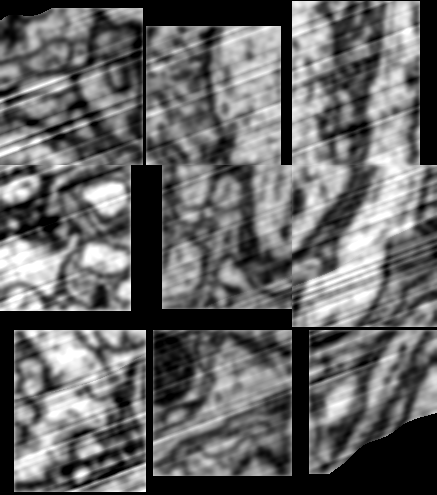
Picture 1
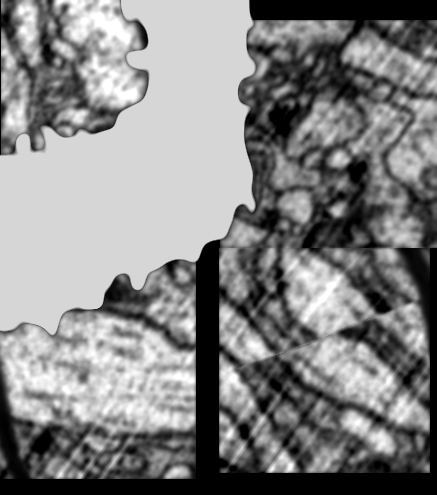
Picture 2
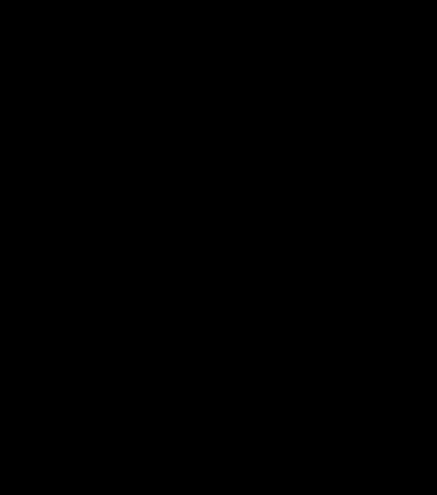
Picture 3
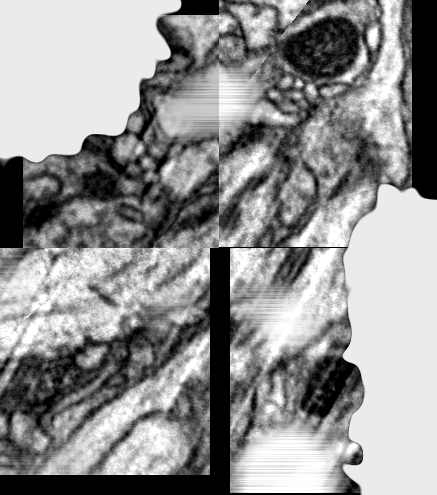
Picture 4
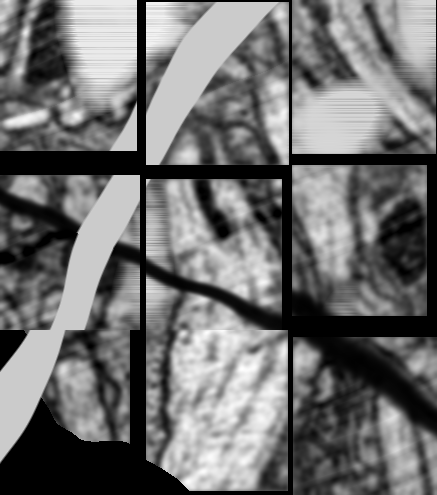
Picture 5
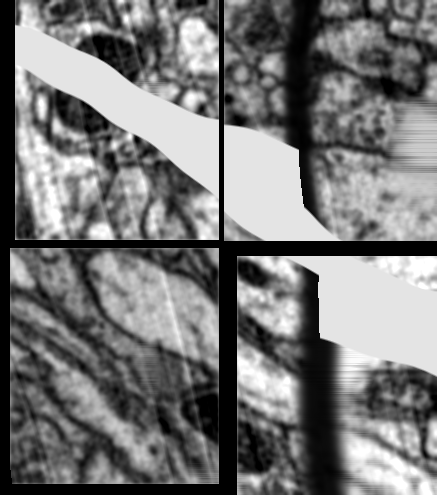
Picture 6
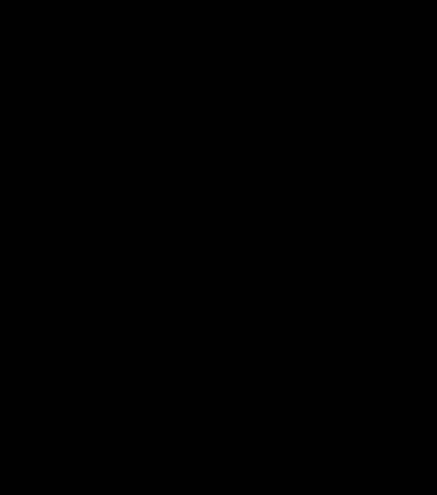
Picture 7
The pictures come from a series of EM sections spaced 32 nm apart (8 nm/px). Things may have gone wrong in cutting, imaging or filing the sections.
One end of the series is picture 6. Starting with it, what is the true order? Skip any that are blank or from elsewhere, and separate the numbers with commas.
6, 1, 4, 5, 2

